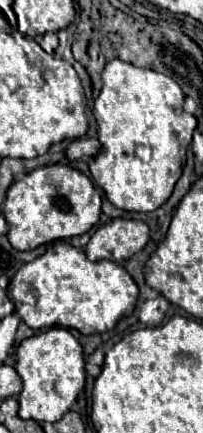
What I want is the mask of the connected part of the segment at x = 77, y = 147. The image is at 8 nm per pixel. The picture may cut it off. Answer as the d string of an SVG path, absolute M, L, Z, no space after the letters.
M90 137L74 139L66 149L66 157L69 161L76 161L82 157L92 157L99 152L100 148L101 144L98 139Z

